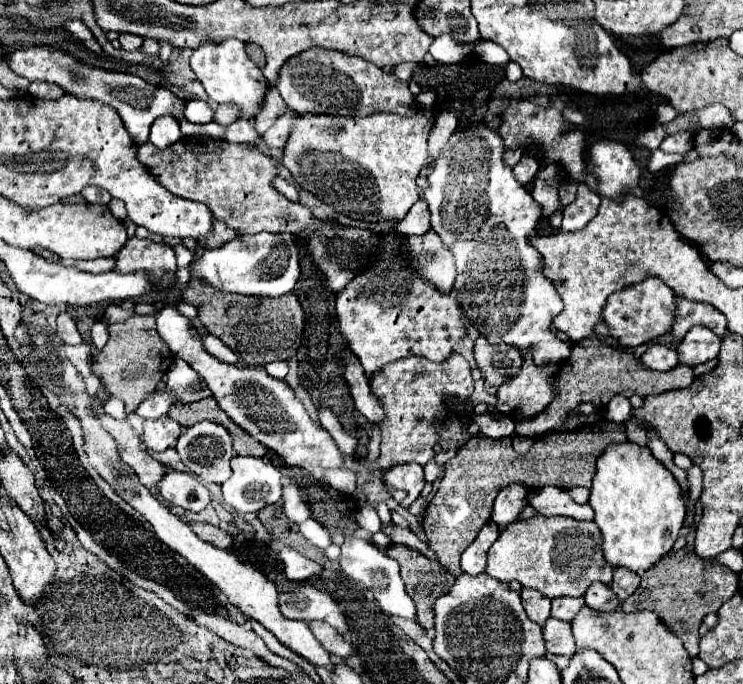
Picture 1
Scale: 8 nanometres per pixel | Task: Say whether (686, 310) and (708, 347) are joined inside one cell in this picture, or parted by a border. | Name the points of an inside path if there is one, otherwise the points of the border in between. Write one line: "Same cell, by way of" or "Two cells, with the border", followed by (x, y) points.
Two cells, with the border (679, 341), (685, 337), (685, 334), (693, 326), (698, 326), (699, 324), (710, 328), (717, 336), (722, 337)

